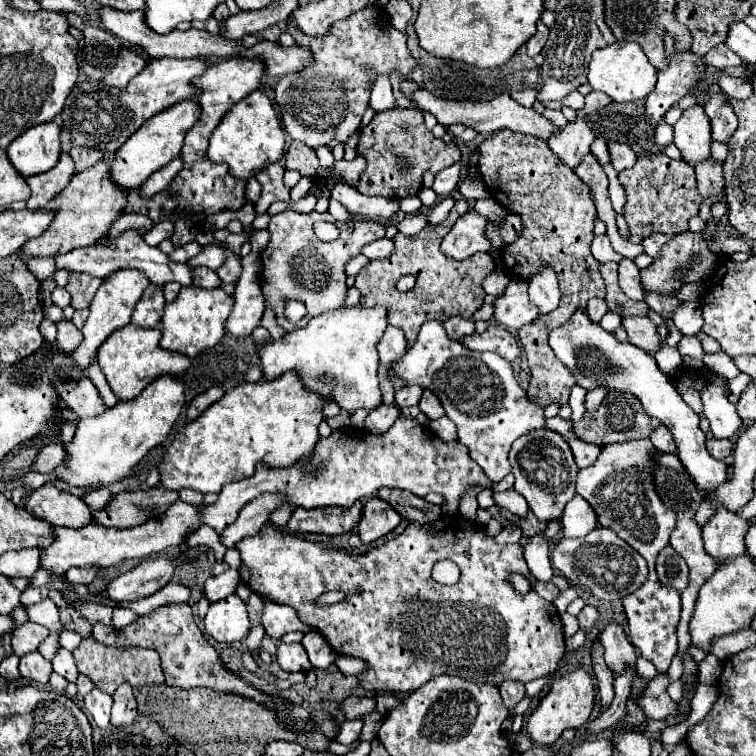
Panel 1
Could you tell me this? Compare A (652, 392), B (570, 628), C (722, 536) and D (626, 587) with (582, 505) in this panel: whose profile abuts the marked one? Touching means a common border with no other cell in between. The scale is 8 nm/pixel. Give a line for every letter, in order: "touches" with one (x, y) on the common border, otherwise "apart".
A: apart
B: apart
C: apart
D: touches (580, 536)

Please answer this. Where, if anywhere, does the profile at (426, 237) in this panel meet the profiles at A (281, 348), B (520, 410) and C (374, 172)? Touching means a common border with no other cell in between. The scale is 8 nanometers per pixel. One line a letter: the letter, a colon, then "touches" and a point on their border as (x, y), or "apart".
A: touches (380, 305)
B: touches (422, 324)
C: apart

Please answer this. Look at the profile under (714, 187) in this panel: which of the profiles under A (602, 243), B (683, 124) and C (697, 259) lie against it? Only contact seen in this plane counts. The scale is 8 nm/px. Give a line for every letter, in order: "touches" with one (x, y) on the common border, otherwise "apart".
A: apart
B: touches (702, 161)
C: apart

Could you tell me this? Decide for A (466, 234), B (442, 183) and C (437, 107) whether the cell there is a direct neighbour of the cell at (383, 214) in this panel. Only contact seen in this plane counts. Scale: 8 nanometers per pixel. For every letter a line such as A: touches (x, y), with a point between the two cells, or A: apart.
A: apart
B: apart
C: apart

